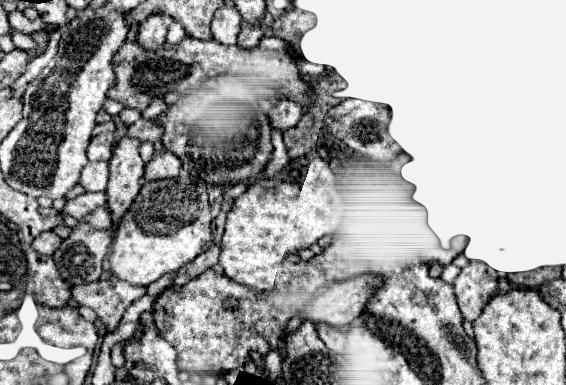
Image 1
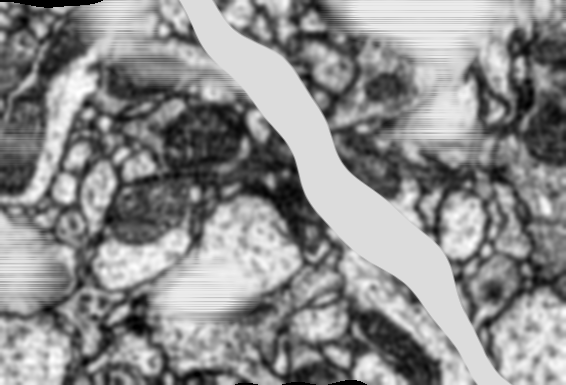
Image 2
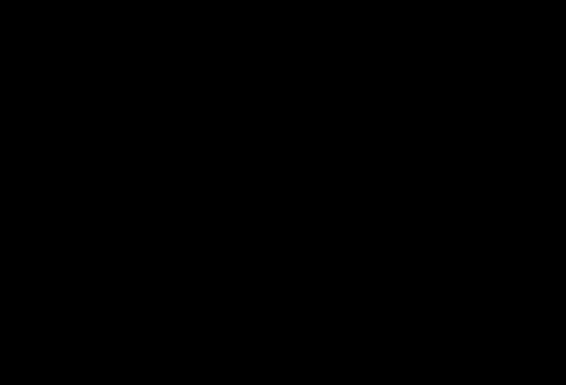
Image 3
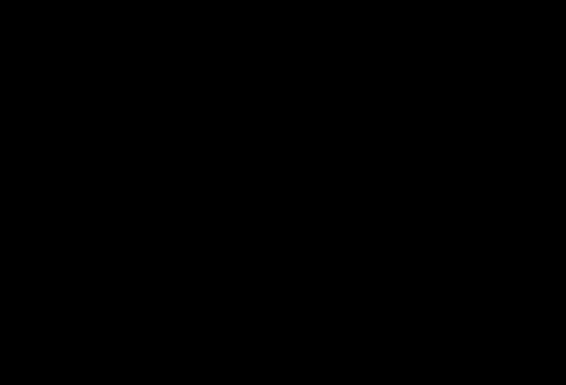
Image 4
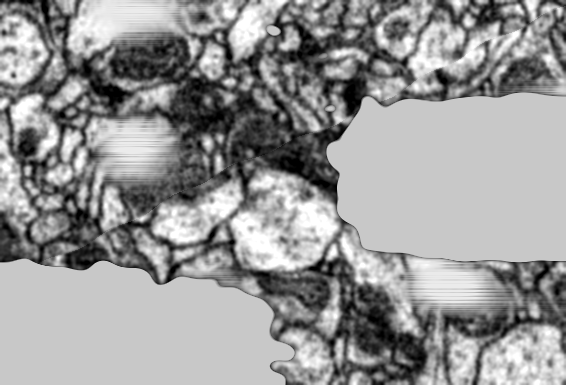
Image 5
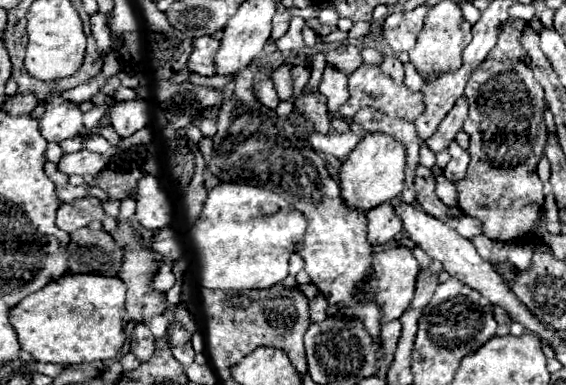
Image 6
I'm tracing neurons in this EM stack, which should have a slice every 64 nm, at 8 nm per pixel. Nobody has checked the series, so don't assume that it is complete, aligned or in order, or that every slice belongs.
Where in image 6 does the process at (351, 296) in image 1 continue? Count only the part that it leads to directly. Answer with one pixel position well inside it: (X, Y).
(267, 371)

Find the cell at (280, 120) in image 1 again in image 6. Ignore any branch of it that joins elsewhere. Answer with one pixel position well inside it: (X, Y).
(265, 91)

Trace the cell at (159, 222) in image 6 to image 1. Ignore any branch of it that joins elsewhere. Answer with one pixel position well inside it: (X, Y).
(127, 169)

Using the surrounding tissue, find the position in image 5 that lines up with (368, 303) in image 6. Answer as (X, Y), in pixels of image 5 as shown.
(396, 291)

